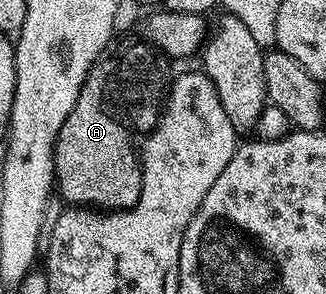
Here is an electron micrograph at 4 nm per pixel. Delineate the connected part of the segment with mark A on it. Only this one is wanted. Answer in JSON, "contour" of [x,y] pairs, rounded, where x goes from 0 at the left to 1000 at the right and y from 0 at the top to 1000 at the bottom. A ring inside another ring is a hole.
{"contour":[[[423,139],[426,146],[402,146],[393,160],[368,167],[356,187],[328,180],[307,197],[301,214],[288,214],[273,235],[273,248],[261,262],[261,276],[248,289],[248,316],[236,316],[236,357],[224,357],[224,371],[212,384],[212,398],[199,398],[199,425],[187,425],[187,452],[169,483],[169,636],[175,663],[206,687],[206,697],[227,697],[242,711],[325,711],[328,718],[390,718],[399,704],[414,704],[420,684],[433,670],[433,629],[439,626],[439,561],[429,531],[420,524],[420,500],[402,490],[402,459],[390,446],[439,446],[436,452],[460,452],[472,446],[479,418],[488,412],[491,381],[475,378],[472,337],[497,340],[515,320],[518,286],[528,279],[528,245],[512,245],[518,204],[509,187],[475,170],[460,146],[448,139]]]}

